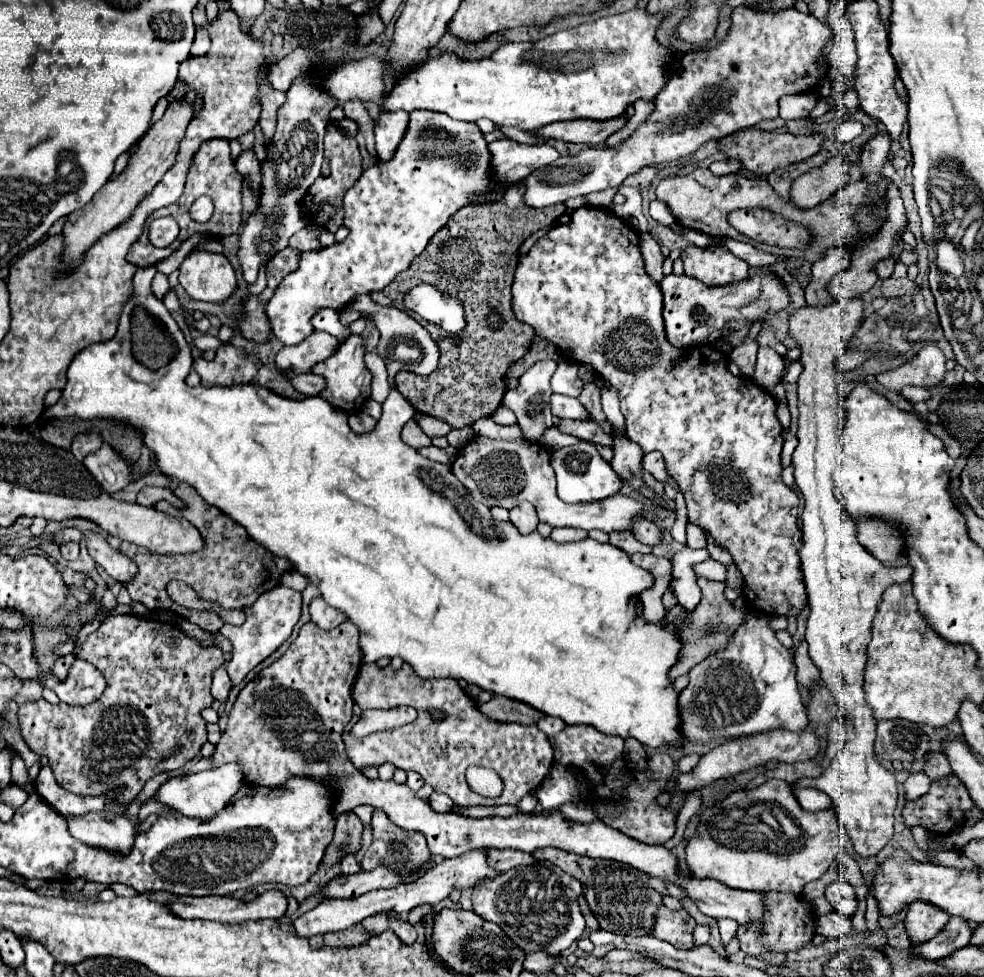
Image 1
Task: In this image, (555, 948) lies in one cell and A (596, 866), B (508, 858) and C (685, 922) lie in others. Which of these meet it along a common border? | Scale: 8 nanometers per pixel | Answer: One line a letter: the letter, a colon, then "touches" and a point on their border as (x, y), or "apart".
A: touches (562, 871)
B: touches (518, 866)
C: apart

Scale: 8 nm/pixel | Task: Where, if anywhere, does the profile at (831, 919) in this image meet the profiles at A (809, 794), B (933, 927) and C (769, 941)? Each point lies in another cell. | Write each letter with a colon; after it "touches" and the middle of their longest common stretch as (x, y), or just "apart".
A: apart
B: apart
C: touches (816, 925)

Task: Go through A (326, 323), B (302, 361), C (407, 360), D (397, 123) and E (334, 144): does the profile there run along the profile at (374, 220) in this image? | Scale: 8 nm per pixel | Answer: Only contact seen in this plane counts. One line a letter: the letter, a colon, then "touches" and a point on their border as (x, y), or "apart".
A: touches (319, 311)
B: touches (301, 341)
C: touches (359, 295)
D: touches (399, 143)
E: touches (344, 196)

